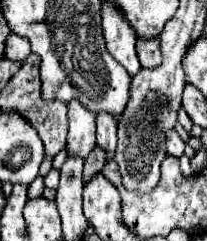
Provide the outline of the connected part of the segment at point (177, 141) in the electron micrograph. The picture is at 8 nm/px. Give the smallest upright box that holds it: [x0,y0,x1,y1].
[166,130,186,156]

